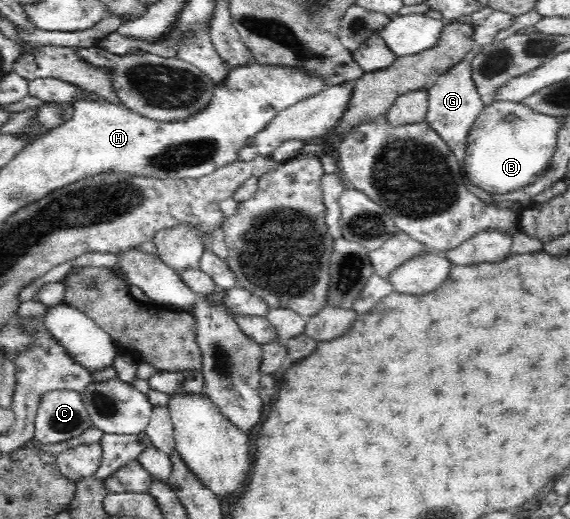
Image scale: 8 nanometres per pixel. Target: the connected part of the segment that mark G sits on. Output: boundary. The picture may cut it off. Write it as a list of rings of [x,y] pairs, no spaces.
[[[483,46],[476,47],[466,55],[462,61],[453,65],[447,73],[441,75],[429,90],[429,112],[425,120],[443,138],[443,141],[450,147],[450,150],[458,159],[458,165],[462,174],[467,177],[464,159],[466,158],[467,136],[471,126],[481,111],[486,107],[479,96],[477,86],[473,80],[472,64],[475,57],[484,49]]]

